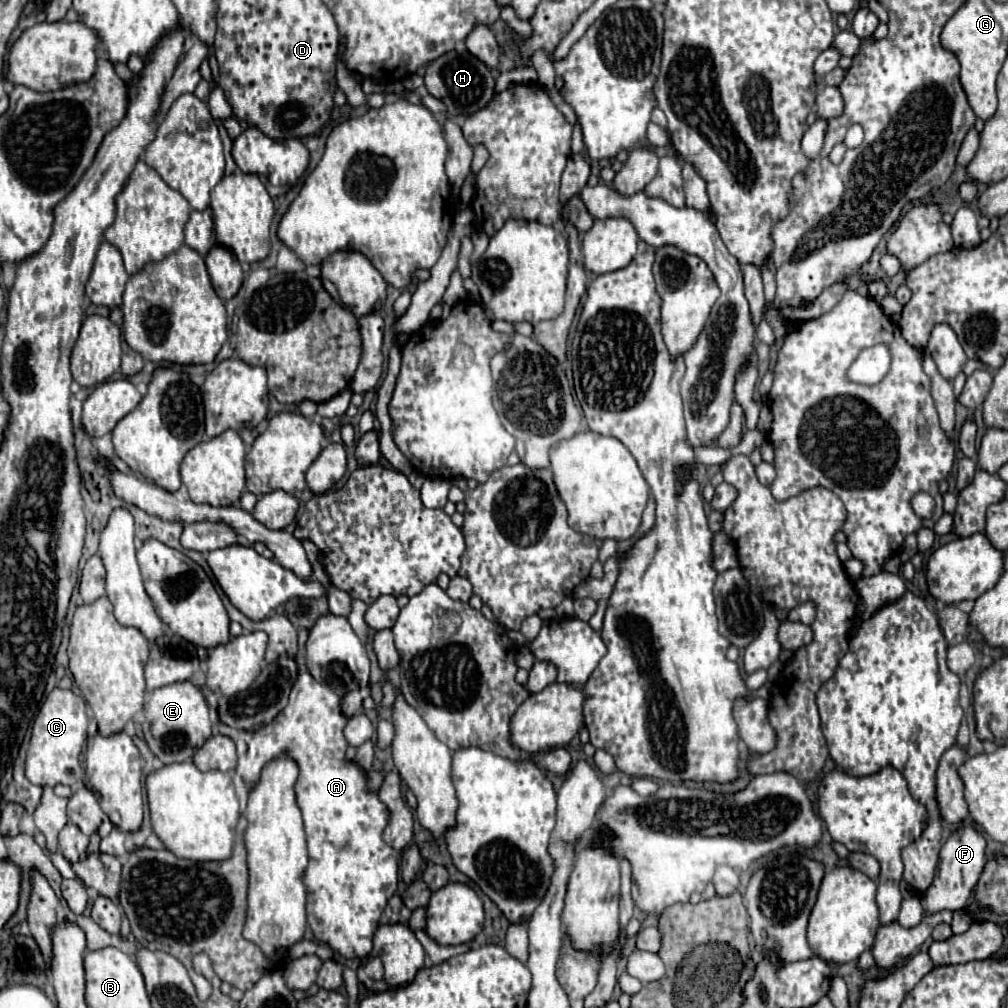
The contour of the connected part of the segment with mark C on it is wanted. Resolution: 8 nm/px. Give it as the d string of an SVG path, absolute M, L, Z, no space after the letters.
M55 687L45 703L41 705L33 731L31 731L31 745L27 751L27 761L25 761L25 775L31 783L35 785L75 785L83 777L83 767L81 767L81 749L87 741L87 715L85 715L85 701L77 697L73 691L65 691Z

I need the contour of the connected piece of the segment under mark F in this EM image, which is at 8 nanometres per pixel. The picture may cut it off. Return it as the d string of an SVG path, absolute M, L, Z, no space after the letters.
M965 821L959 829L949 833L949 837L943 843L941 853L939 853L939 863L937 863L933 885L921 895L921 905L925 911L929 911L929 915L943 911L943 909L957 911L957 909L965 907L967 899L971 897L971 893L987 865L985 845L987 845L985 837L975 829L975 825L971 821Z

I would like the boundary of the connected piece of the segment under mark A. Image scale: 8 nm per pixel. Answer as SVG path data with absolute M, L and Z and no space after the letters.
M307 669L299 671L297 683L291 689L291 697L287 707L265 727L255 731L229 729L219 721L221 735L231 735L237 745L239 765L237 775L245 781L247 789L253 789L261 777L261 771L267 763L289 757L299 765L299 777L295 783L295 799L303 815L305 835L307 835L307 851L309 865L303 871L303 883L307 887L307 923L317 941L329 945L335 953L345 959L365 959L371 953L373 933L379 927L379 917L389 901L389 897L397 891L399 877L399 859L401 853L391 849L383 841L383 829L389 823L389 809L379 801L379 795L367 791L365 773L353 763L345 759L347 739L343 737L343 727L347 717L341 713L341 697L315 681Z

